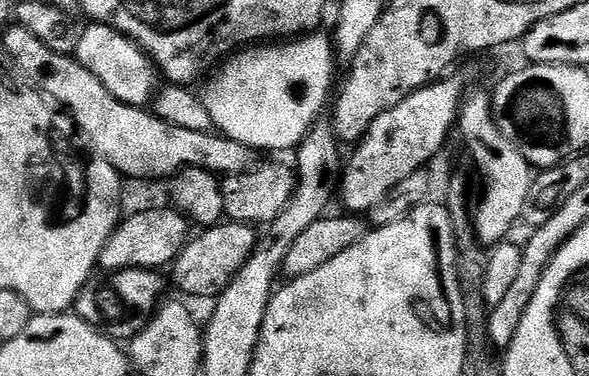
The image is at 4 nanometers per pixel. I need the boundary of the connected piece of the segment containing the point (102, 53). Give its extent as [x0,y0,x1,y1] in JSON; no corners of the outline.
[75,22,159,104]

